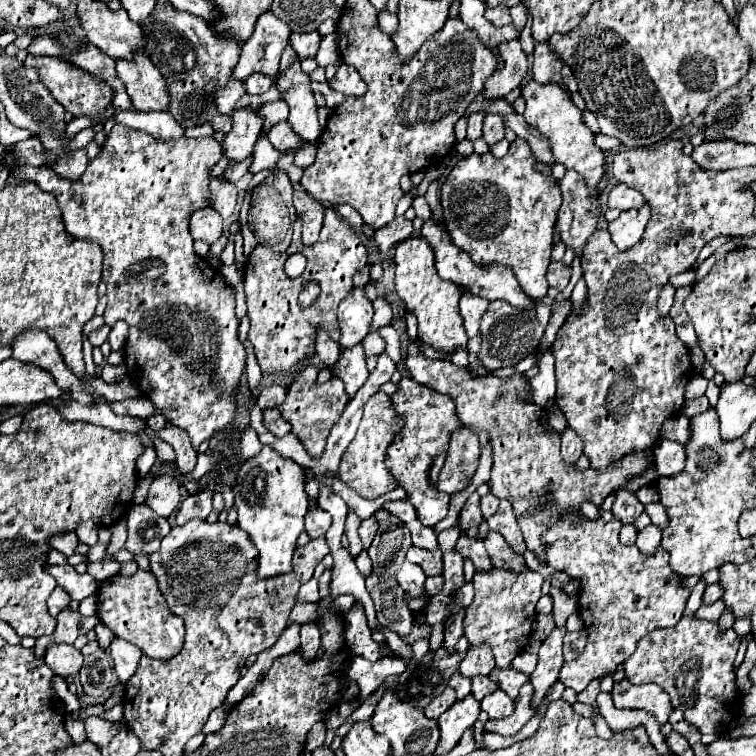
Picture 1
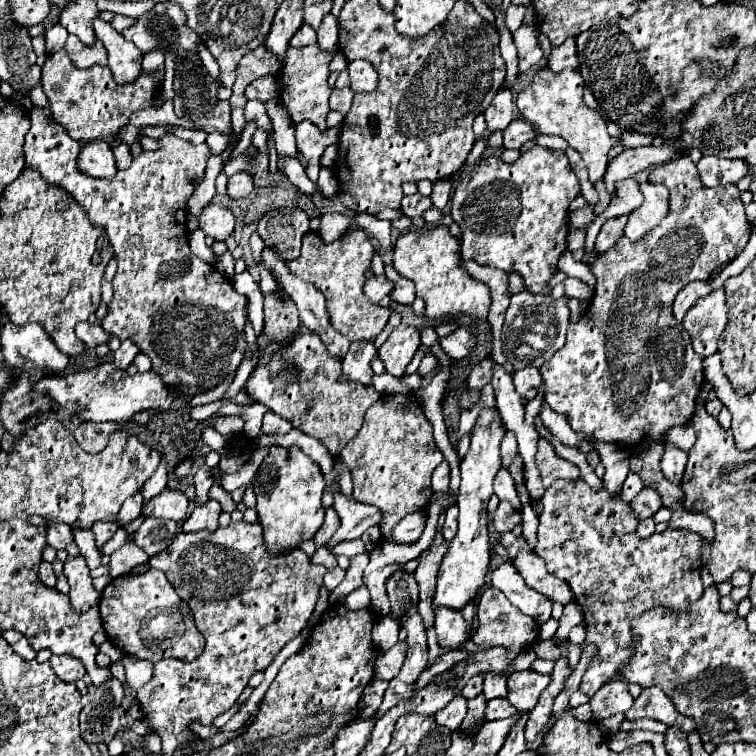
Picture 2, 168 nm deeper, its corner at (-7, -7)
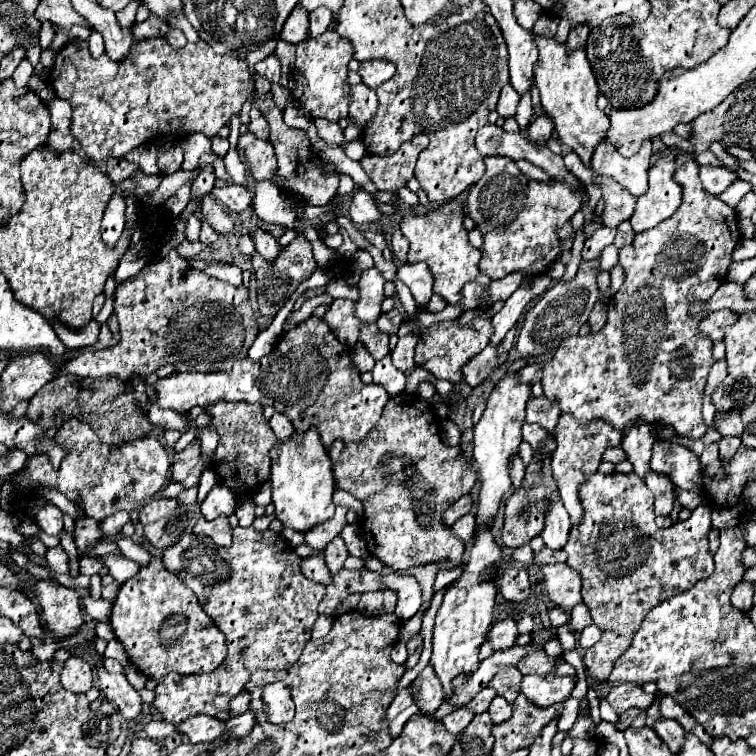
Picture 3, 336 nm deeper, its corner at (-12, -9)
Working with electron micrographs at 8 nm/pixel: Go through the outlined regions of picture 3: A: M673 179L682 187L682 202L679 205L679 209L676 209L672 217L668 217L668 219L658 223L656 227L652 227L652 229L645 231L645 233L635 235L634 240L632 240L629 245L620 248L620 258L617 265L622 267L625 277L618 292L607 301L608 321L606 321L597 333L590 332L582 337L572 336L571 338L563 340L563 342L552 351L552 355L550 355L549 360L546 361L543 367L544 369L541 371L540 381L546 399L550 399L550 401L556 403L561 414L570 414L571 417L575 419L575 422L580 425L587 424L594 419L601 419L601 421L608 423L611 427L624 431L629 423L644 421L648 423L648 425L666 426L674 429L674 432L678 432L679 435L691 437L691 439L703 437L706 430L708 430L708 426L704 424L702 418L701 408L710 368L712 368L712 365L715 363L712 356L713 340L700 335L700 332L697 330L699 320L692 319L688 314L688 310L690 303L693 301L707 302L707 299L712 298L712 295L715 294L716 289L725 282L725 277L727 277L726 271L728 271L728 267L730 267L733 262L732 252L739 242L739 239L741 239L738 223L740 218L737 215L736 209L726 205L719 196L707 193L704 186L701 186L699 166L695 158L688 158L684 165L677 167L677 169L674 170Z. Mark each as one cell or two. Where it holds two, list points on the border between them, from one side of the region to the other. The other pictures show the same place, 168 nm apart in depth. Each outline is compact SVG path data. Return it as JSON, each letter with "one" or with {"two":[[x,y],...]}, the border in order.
{"A":"one"}

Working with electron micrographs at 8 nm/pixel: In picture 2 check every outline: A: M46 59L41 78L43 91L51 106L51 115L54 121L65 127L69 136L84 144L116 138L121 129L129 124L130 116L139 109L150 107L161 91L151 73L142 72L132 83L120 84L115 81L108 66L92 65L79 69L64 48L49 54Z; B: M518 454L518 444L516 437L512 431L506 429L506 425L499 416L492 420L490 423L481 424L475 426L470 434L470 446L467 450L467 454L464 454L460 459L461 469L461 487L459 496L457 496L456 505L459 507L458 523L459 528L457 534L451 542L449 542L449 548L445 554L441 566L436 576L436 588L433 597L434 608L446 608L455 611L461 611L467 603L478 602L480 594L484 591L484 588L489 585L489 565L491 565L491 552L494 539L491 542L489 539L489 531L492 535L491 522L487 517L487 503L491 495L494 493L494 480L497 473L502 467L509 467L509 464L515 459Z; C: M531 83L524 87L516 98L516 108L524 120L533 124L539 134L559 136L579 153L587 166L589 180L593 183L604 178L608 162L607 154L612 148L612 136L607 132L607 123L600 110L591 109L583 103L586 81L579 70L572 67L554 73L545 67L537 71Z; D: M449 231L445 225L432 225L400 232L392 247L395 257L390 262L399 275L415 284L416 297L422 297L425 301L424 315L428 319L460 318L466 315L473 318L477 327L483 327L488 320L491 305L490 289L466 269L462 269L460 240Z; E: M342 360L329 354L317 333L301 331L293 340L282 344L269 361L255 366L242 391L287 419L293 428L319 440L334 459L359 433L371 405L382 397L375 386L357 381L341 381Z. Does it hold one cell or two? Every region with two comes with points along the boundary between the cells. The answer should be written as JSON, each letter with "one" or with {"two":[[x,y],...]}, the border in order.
{"A":"one","B":{"two":[[507,430],[499,448],[501,461],[504,466]]},"C":"one","D":"one","E":"one"}

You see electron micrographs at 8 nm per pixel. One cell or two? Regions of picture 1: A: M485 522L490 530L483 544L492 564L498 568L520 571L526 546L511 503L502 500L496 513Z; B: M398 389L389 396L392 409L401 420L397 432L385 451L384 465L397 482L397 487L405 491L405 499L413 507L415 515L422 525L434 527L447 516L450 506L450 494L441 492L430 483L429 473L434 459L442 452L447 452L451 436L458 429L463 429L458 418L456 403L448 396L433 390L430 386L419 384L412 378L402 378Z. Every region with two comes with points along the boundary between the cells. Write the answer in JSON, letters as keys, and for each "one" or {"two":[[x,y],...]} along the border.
{"A":{"two":[[490,529],[497,531],[510,549],[522,557]]},"B":"one"}

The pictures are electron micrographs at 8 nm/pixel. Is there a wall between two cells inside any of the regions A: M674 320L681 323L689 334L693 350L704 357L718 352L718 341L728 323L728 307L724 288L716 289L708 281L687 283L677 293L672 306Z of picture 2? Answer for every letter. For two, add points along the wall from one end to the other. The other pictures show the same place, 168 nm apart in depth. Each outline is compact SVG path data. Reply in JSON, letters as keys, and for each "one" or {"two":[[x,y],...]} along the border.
{"A":{"two":[[714,292],[703,296],[682,317],[681,322]]}}

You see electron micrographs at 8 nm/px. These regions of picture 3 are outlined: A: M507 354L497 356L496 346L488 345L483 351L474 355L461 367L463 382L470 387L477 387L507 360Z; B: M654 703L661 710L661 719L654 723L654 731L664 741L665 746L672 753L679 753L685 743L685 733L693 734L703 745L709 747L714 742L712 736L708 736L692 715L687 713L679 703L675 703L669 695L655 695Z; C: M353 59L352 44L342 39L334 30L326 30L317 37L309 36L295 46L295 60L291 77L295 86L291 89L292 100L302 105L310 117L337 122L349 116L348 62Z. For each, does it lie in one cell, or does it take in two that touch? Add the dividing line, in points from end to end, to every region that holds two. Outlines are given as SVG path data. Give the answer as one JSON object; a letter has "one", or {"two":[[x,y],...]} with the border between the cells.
{"A":"one","B":{"two":[[661,718],[673,718],[686,731]]},"C":"one"}

